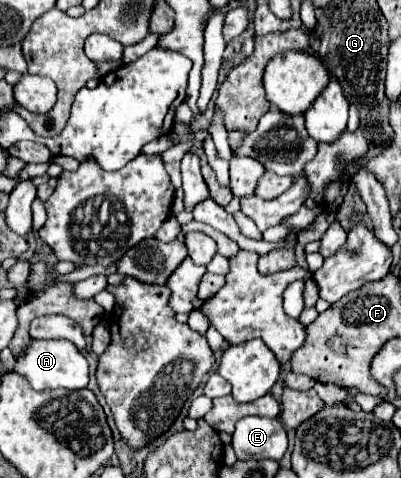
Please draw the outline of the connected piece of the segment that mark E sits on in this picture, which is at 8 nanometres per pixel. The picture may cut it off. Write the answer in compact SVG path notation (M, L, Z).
M243 417L235 425L231 445L237 459L279 461L287 451L287 433L279 419Z

